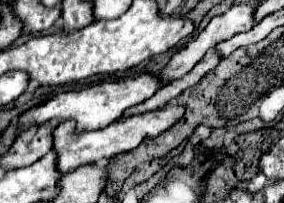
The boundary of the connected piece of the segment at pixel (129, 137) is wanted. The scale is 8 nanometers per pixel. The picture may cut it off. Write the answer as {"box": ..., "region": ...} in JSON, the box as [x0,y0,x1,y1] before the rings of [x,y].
{"box":[54,105,184,173],"region":[[[182,105],[160,107],[160,109],[154,109],[148,113],[122,117],[120,121],[116,121],[104,129],[98,129],[98,131],[80,131],[80,133],[76,133],[74,121],[64,121],[54,131],[54,151],[58,153],[58,169],[60,169],[60,173],[68,173],[70,169],[76,169],[78,165],[88,165],[90,161],[100,161],[100,159],[112,159],[118,153],[132,151],[146,139],[154,139],[160,133],[174,127],[182,119],[182,115],[184,115]]]}

